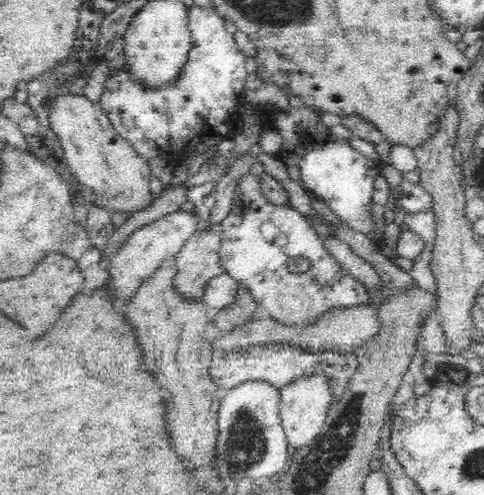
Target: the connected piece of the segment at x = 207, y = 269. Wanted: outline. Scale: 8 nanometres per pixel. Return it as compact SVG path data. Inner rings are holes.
M208 228L205 231L196 230L190 238L187 238L174 260L172 289L174 293L178 293L178 297L190 303L204 303L204 295L209 282L224 272L218 261L220 244L220 235L214 235Z

